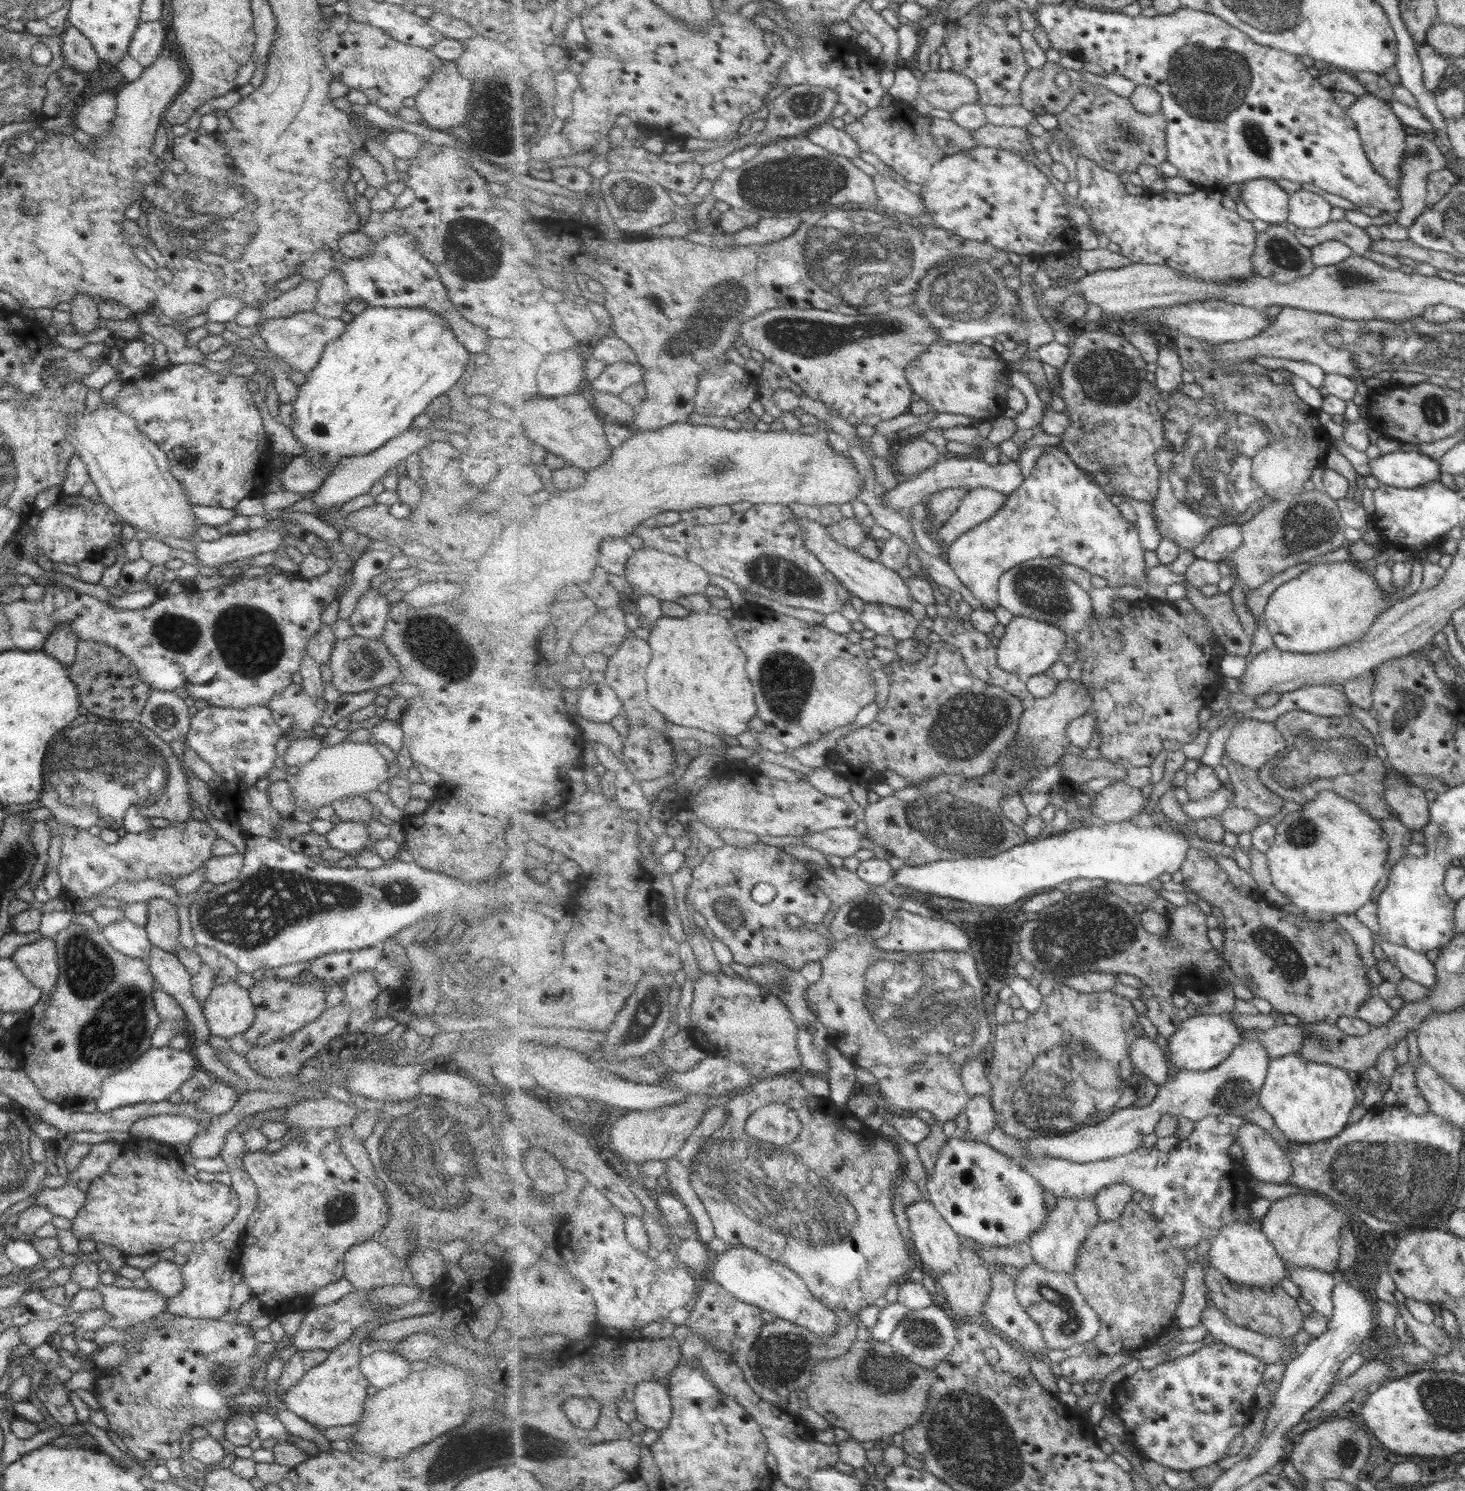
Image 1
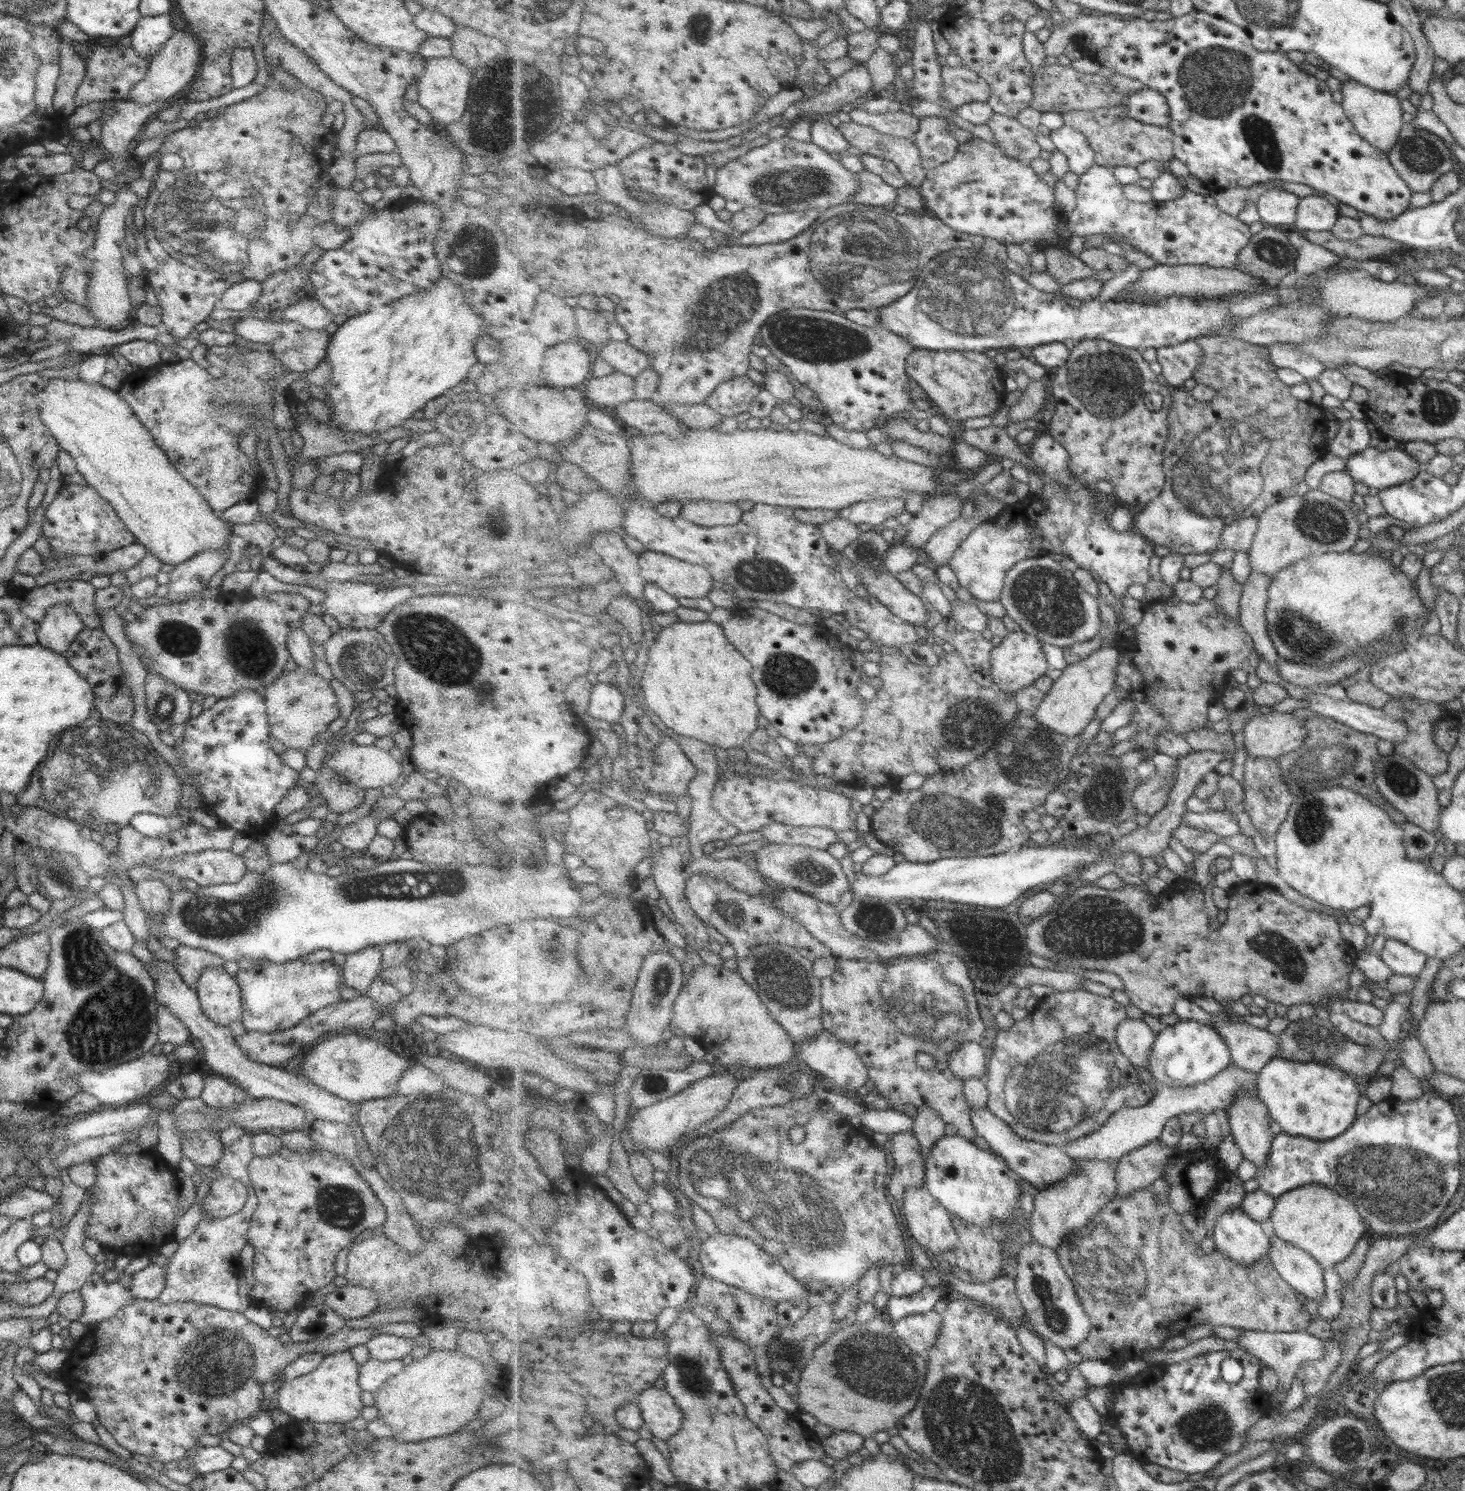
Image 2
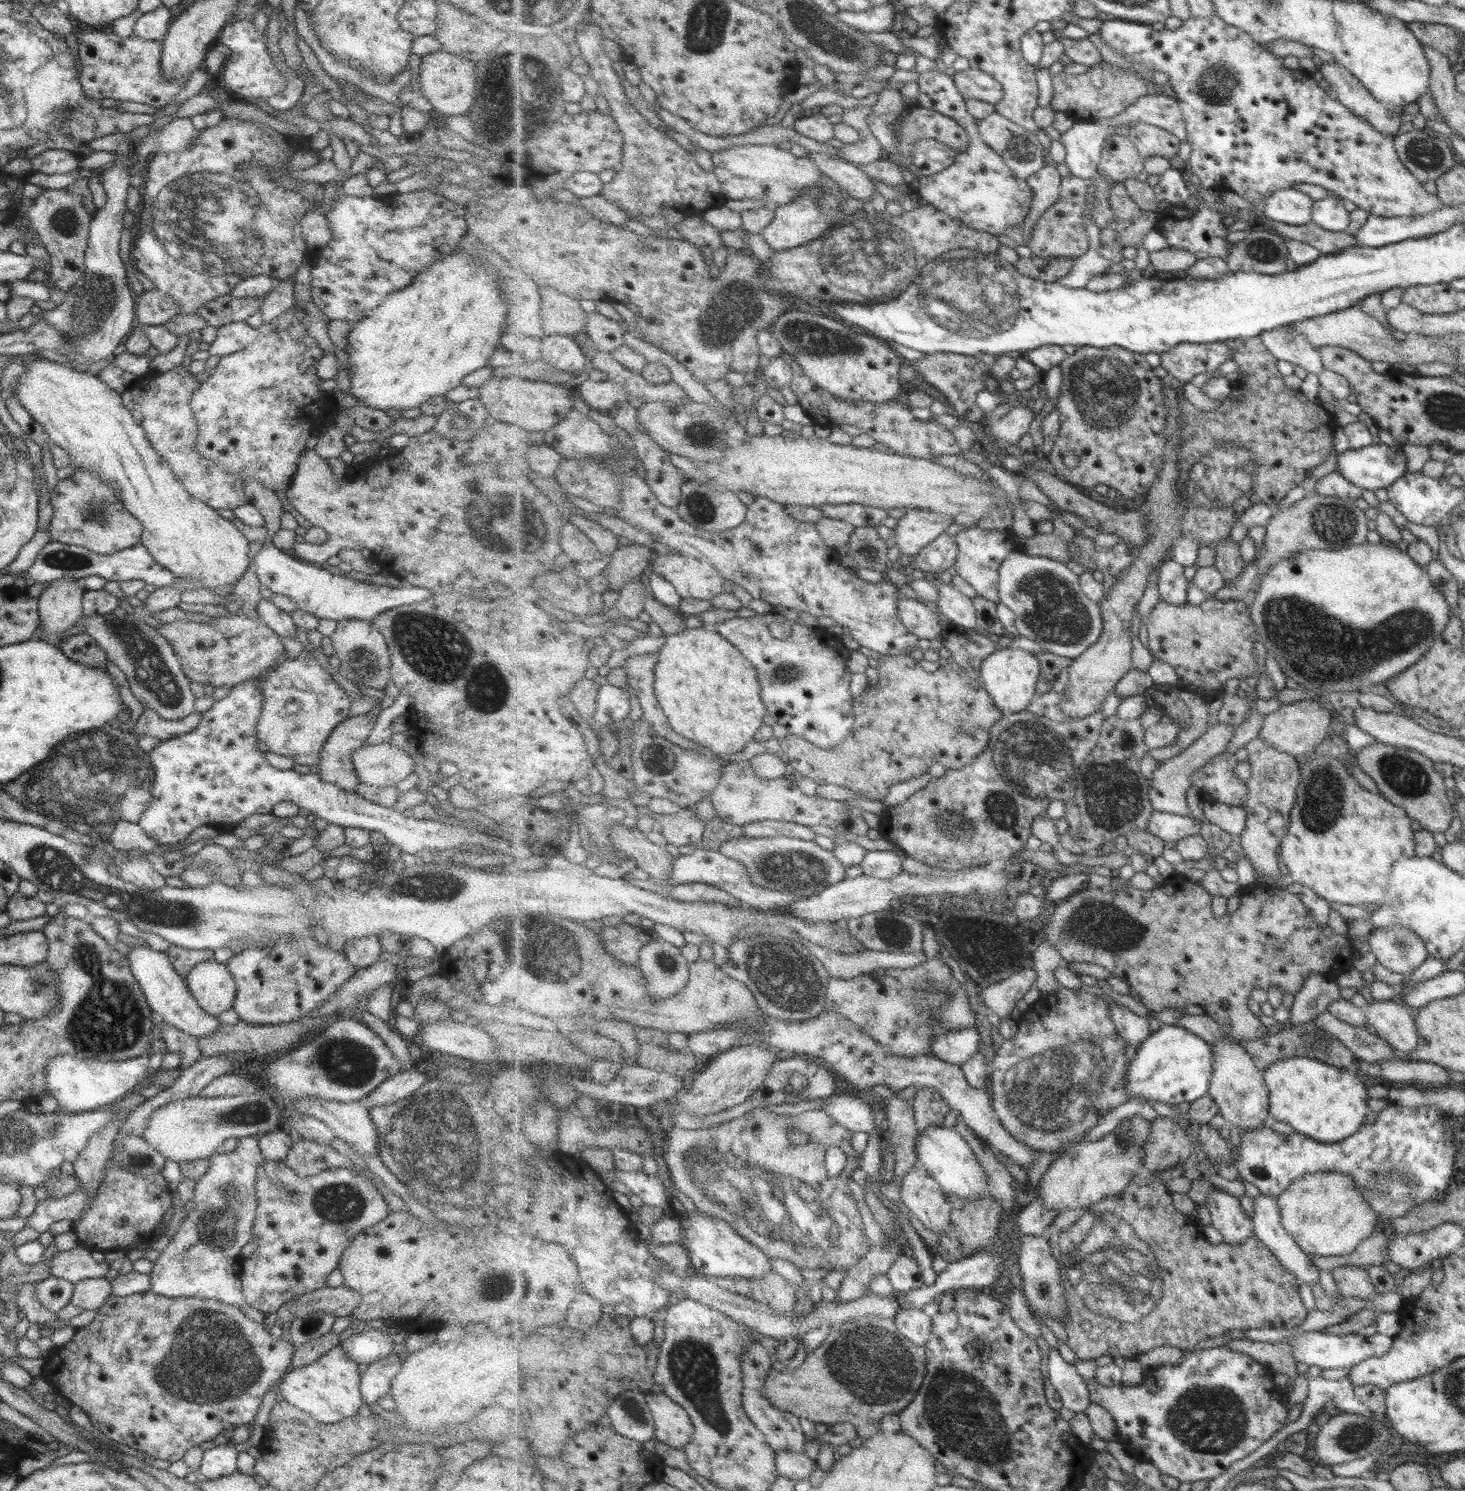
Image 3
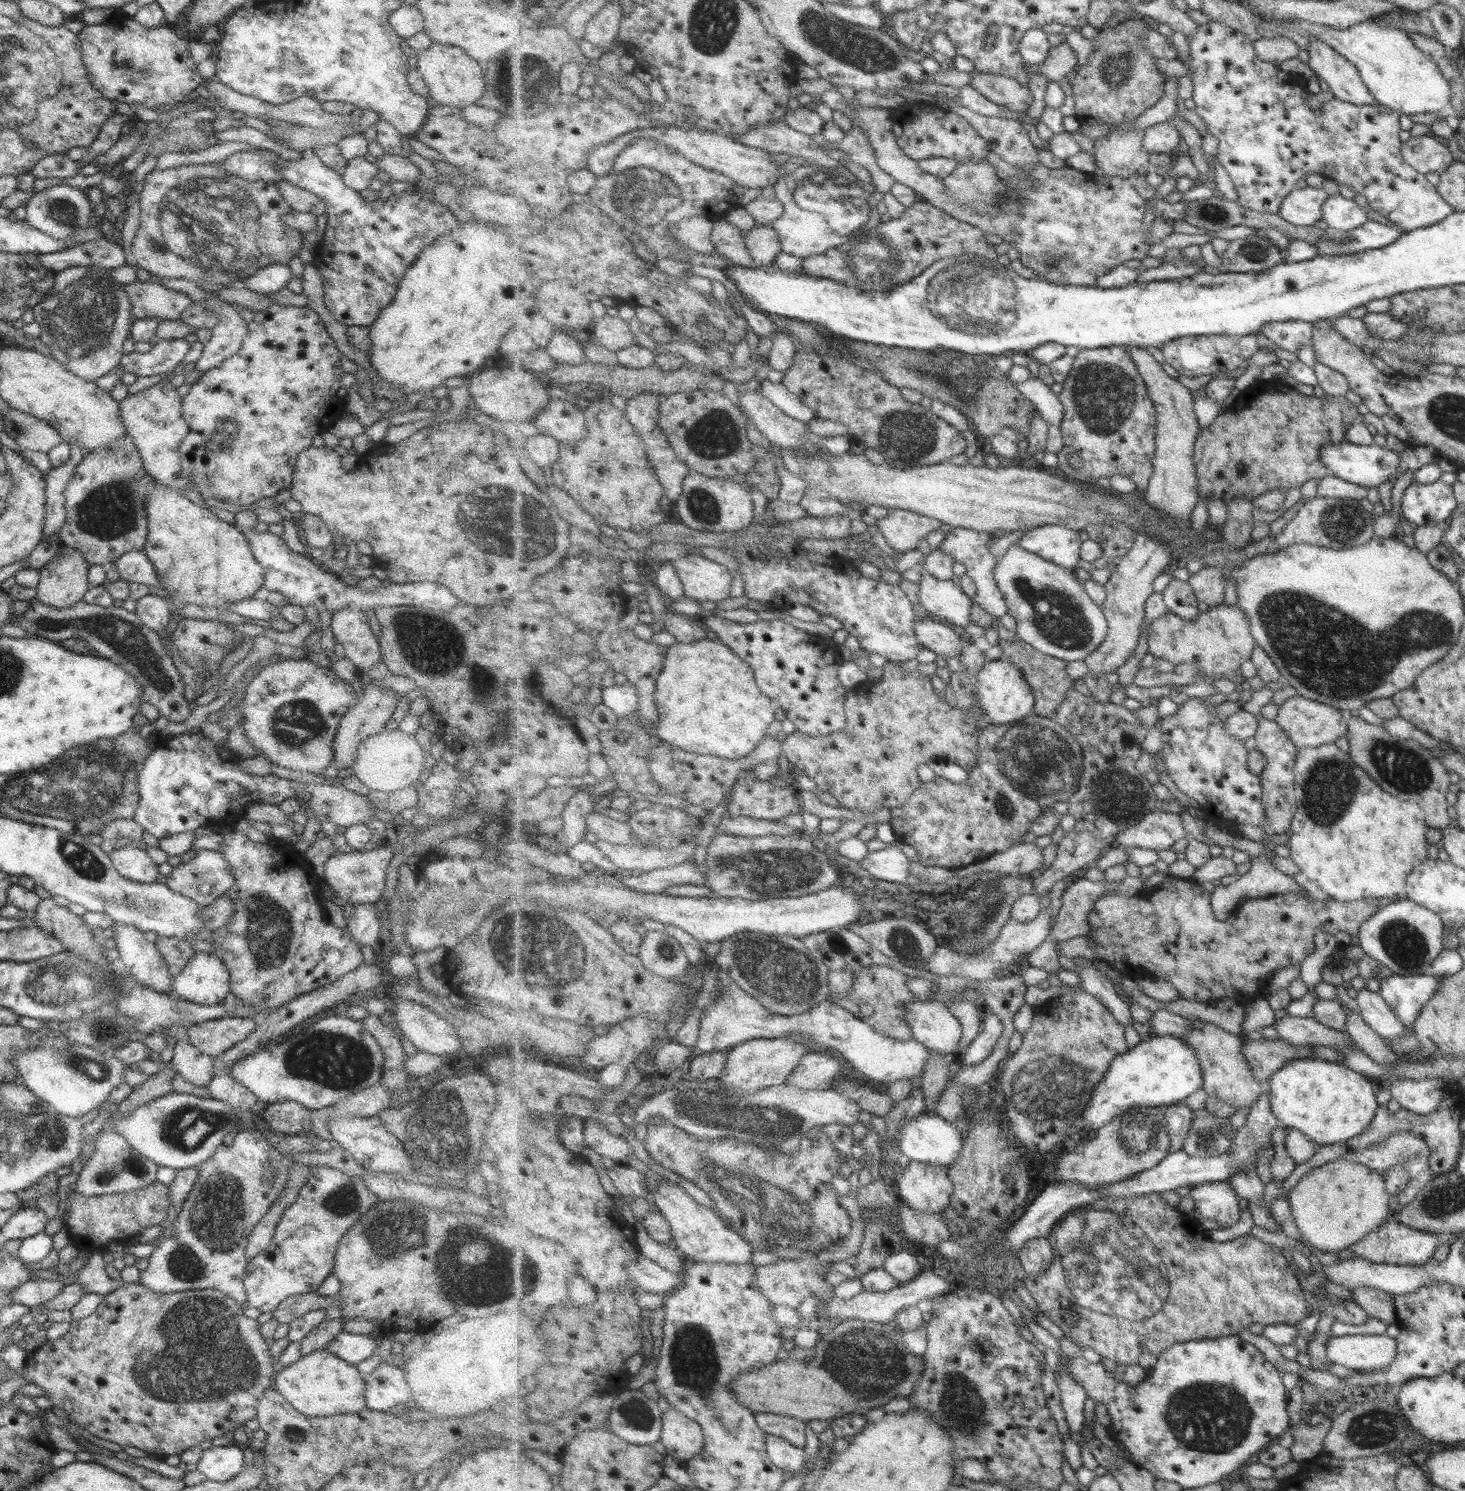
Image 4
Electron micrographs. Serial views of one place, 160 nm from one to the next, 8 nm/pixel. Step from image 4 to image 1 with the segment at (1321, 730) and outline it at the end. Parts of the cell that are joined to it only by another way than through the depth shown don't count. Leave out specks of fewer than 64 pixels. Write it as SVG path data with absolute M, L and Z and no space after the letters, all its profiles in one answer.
M1243 719L1232 731L1225 752L1248 768L1259 770L1274 756L1290 749L1285 734L1273 722Z

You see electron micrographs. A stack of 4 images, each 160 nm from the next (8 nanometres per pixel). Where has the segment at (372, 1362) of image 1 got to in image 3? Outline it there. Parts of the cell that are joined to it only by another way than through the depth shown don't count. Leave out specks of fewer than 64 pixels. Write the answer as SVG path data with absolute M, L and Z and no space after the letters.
M392 1352L376 1362L369 1364L361 1376L360 1392L367 1404L375 1404L383 1397L389 1396L393 1378L402 1366L402 1359Z

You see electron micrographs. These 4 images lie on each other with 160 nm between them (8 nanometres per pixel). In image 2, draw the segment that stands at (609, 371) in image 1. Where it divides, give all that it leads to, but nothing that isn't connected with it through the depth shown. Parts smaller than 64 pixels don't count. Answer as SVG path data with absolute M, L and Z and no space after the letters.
M616 371L610 376L593 377L584 391L593 407L615 410L618 405L637 399L637 382L631 374Z

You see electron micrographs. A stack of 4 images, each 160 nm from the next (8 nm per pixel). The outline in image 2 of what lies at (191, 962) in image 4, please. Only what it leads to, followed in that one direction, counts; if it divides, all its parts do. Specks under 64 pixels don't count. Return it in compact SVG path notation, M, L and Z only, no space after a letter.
M223 967L203 968L195 986L202 1014L216 1025L242 1022L241 988Z

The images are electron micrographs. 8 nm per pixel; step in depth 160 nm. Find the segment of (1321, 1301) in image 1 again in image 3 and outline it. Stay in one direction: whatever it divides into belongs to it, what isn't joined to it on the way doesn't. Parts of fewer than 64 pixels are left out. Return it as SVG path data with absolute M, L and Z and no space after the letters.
M1259 1194L1255 1197L1256 1235L1263 1240L1277 1255L1284 1266L1304 1284L1320 1283L1320 1269L1312 1263L1310 1254L1288 1232L1283 1222L1279 1197Z

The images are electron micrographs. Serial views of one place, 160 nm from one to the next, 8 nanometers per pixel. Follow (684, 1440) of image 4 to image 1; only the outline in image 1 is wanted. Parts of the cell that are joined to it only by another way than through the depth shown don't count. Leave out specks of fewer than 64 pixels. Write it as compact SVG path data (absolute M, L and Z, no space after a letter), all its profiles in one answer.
M642 1381L637 1385L636 1394L634 1402L639 1412L638 1420L646 1427L665 1431L675 1413L669 1387L658 1381Z

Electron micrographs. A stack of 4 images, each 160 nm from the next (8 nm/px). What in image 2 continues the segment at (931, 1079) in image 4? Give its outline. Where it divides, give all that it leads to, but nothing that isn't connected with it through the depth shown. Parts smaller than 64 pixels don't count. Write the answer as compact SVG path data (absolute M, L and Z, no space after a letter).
M925 1106L918 1108L918 1114L915 1118L916 1132L915 1136L920 1140L923 1146L923 1155L926 1160L932 1154L932 1149L942 1138L946 1137L946 1126L944 1117L937 1108Z

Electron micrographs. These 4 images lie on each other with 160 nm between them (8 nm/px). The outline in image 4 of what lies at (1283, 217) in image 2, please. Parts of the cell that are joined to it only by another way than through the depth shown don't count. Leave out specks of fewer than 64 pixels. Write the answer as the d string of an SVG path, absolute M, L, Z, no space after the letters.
M1298 188L1283 200L1281 215L1298 226L1313 226L1323 218L1323 204L1328 193L1317 188Z

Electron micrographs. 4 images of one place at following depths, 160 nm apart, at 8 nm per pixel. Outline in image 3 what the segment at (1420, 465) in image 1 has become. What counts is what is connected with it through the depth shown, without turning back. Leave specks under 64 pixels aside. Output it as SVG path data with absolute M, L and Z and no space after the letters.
M1370 443L1362 448L1349 448L1337 454L1337 470L1348 482L1364 490L1388 488L1407 473L1407 460L1401 450L1394 450L1385 443Z

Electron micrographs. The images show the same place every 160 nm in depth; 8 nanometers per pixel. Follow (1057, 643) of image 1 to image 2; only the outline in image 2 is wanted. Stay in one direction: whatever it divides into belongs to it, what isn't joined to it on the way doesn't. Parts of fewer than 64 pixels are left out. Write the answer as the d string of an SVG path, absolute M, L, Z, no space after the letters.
M1023 629L1022 631L1011 632L1010 636L1007 636L994 650L992 656L992 665L994 667L991 673L994 680L1000 684L998 688L1015 695L1019 690L1034 686L1036 681L1046 676L1051 664L1047 652L1044 651L1044 644L1046 643L1041 638Z

